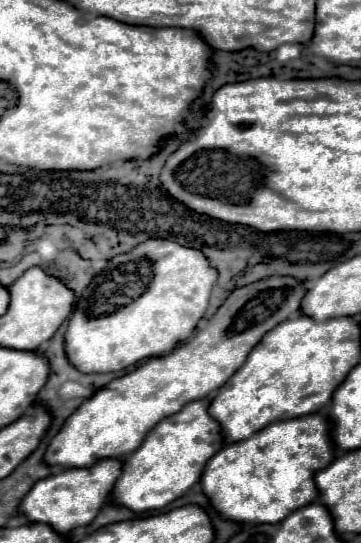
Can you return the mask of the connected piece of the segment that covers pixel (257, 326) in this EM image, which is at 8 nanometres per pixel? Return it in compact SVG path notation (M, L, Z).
M270 275L256 283L234 289L220 305L208 325L194 339L176 347L168 355L152 357L134 371L110 381L104 389L86 399L66 421L64 429L52 439L46 463L64 467L90 467L98 459L124 459L134 453L148 431L164 417L178 413L188 401L210 397L242 367L246 355L262 341L266 331L278 323L300 315L302 299L308 289L296 277Z

